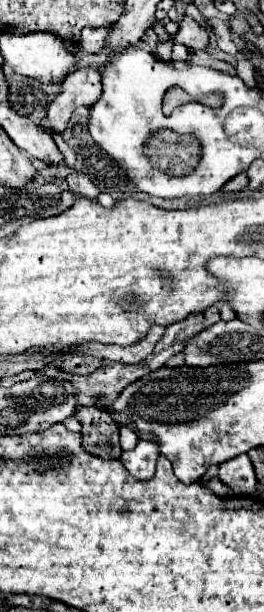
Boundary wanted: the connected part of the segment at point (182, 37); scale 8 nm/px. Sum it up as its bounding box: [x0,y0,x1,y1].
[174,16,210,50]

